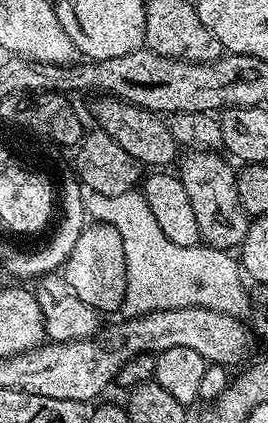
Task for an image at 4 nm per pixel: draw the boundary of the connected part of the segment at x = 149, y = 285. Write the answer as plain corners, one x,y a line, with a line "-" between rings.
138,190
124,194
87,191
83,206
91,221
116,226
124,241
126,297
120,309
123,317
147,316
149,312
173,308
213,308
225,316
245,317
250,300
242,285
244,276
239,261
235,257
233,260
229,251
209,246
176,246
160,230
152,210
148,210
148,202

